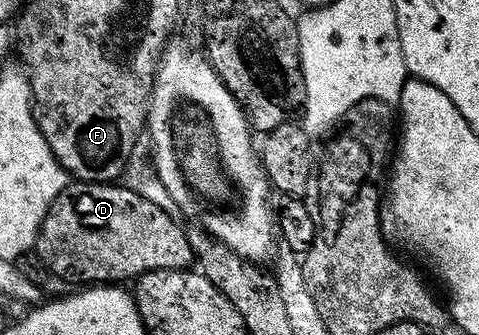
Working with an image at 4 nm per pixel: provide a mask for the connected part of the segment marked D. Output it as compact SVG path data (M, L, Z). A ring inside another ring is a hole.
M72 180L50 204L37 232L34 251L52 278L80 282L76 284L124 284L127 278L135 280L151 270L187 270L193 265L194 242L184 235L176 220L127 184Z

